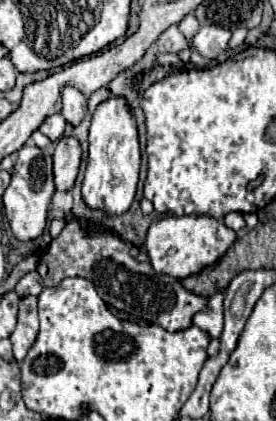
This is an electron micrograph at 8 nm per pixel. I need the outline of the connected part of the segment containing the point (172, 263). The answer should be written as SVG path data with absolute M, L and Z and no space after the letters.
M190 214L190 216L166 216L154 222L148 230L144 246L148 250L150 264L156 272L182 280L214 264L220 256L224 256L224 252L234 244L234 240L236 232L228 228L224 222L208 214Z

